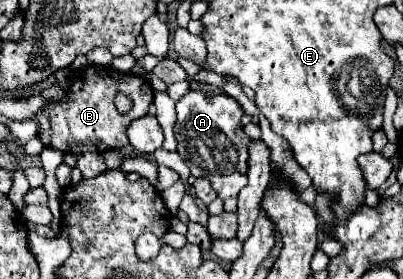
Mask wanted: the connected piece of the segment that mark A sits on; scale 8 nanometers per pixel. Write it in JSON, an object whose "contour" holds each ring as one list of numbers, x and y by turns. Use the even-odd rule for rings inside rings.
{"contour":[[191,89,177,101,177,153,187,161,193,177,205,175,211,181,223,201,237,197,247,185,247,143,251,143,251,137,243,131,243,115,245,111,241,103,225,93,209,95,205,91]]}

